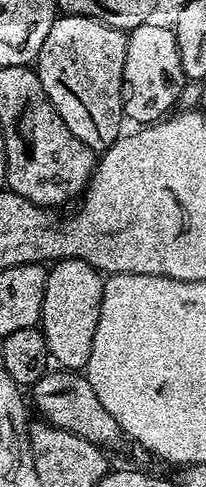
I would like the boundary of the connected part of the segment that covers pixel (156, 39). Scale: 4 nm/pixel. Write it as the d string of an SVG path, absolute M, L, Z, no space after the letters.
M140 25L128 33L126 67L124 68L124 117L137 126L151 125L177 108L186 80L182 59L178 55L176 30L164 25Z

